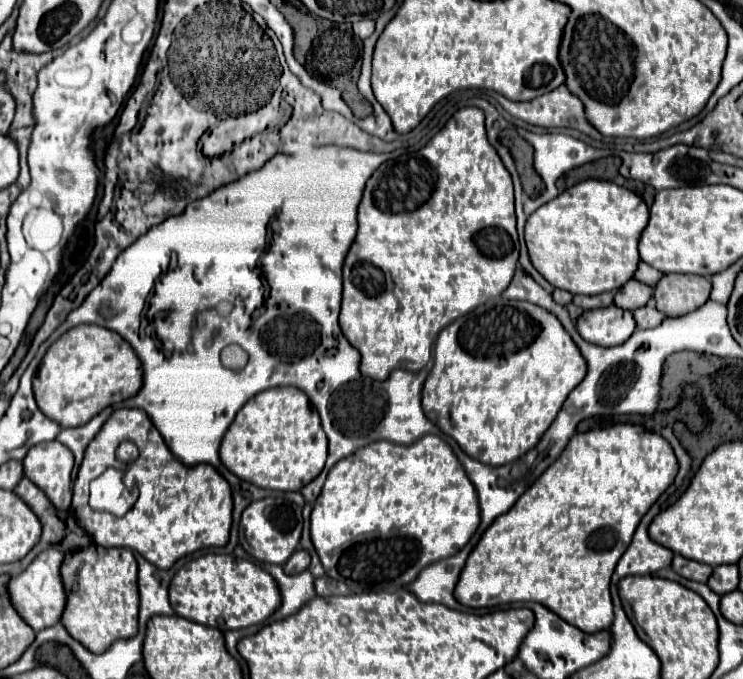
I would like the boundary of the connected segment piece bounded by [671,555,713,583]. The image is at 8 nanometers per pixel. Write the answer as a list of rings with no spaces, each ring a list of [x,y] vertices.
[[[675,555],[675,557],[673,557],[673,565],[671,565],[671,567],[673,567],[673,571],[677,571],[679,575],[683,575],[683,577],[687,577],[687,579],[701,581],[701,583],[707,583],[709,573],[713,573],[713,567],[711,567],[711,565],[705,565],[705,563],[699,563],[699,561],[681,557],[681,555]]]

